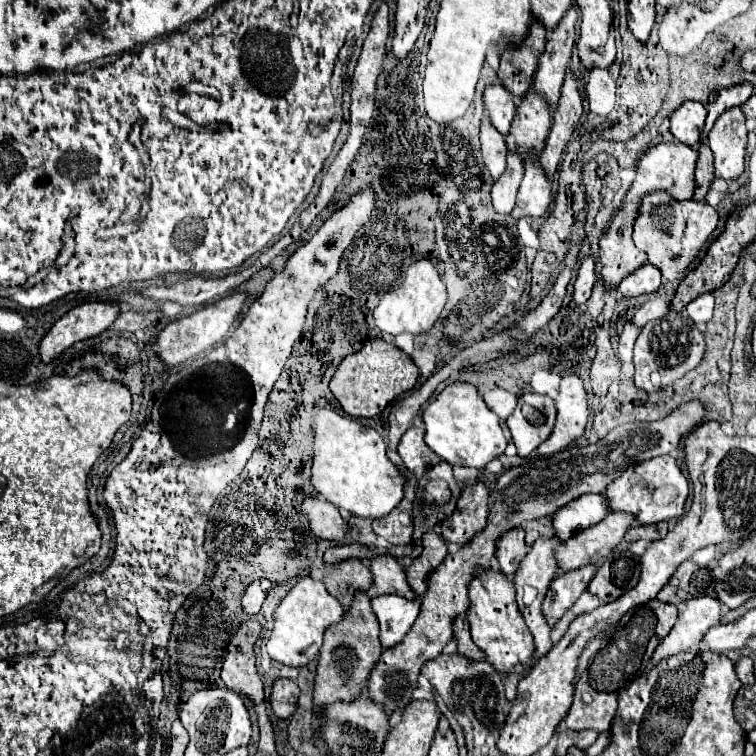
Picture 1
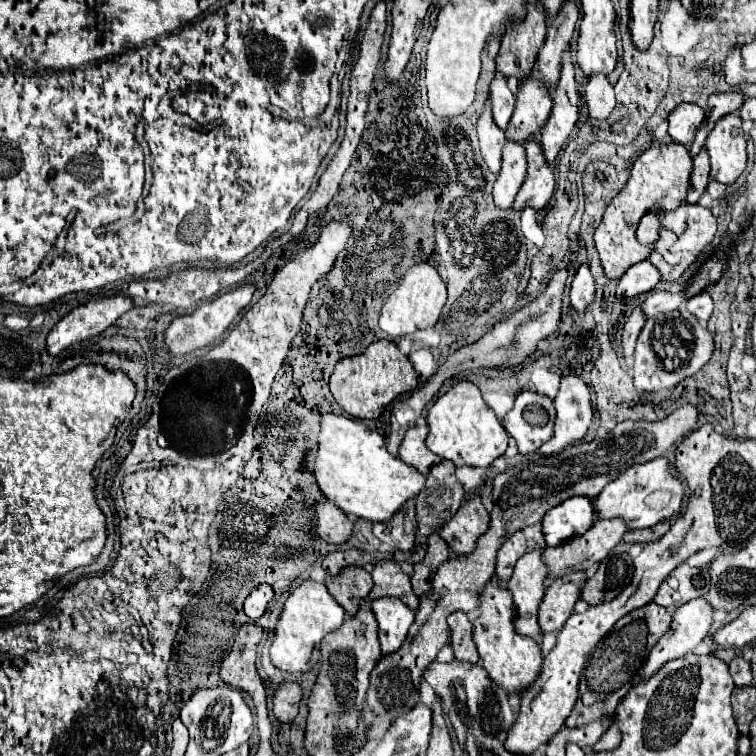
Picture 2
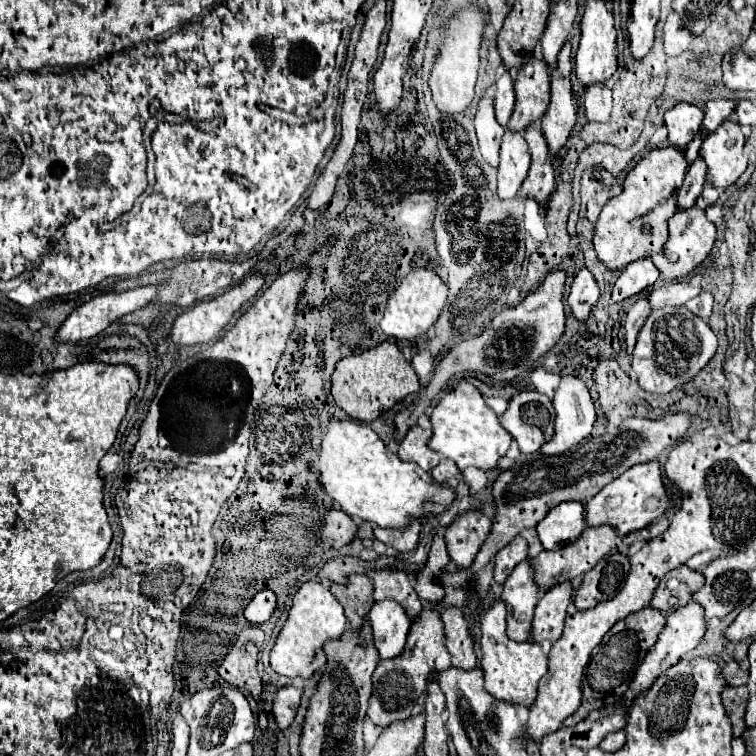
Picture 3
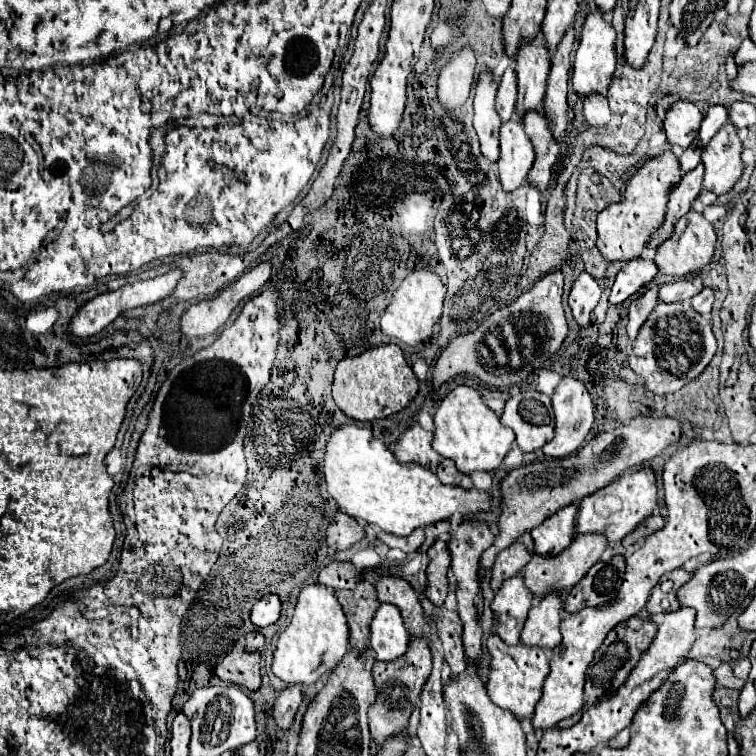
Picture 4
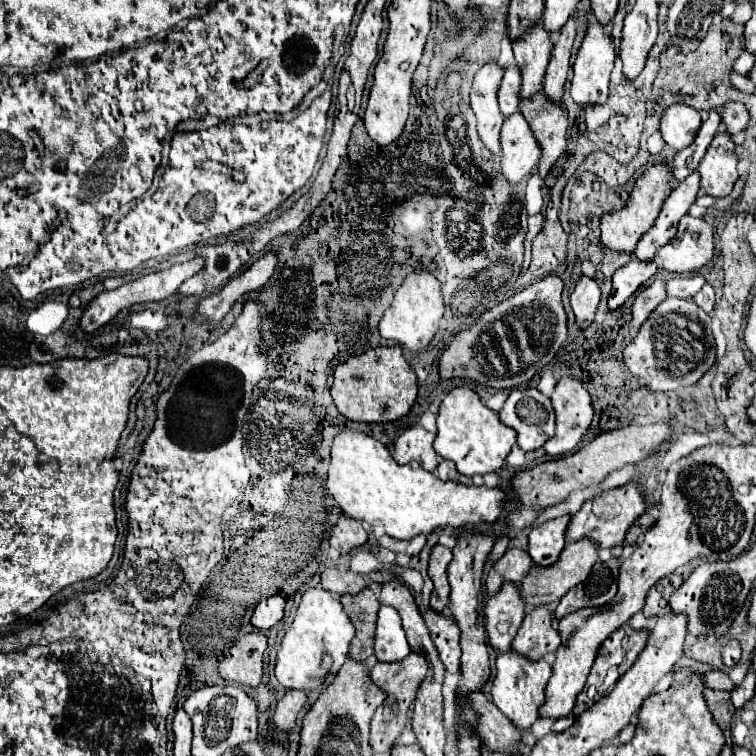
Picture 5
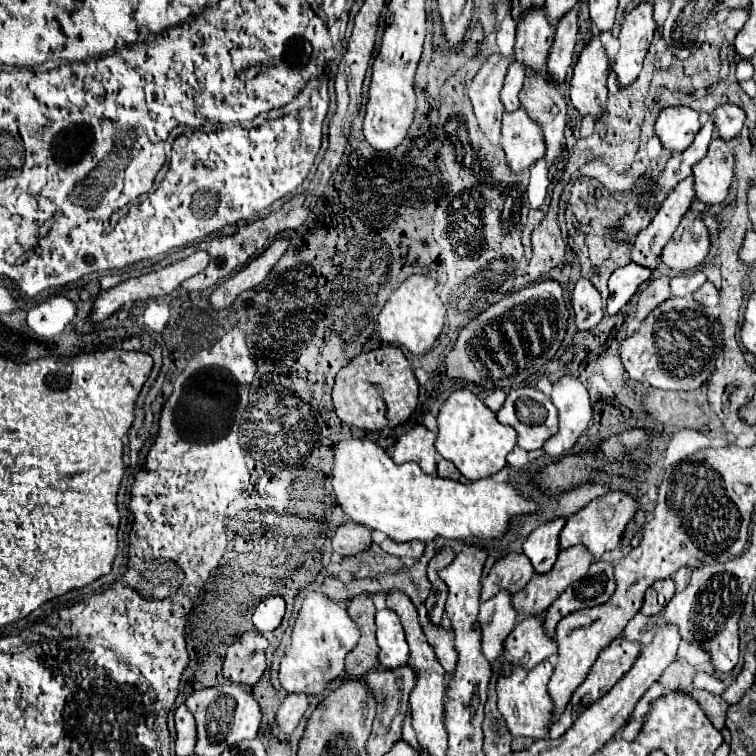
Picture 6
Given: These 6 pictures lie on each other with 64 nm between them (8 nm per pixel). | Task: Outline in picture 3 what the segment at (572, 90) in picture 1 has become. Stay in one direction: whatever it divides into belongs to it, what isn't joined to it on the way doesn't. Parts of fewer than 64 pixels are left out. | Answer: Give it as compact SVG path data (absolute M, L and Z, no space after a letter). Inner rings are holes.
M570 38L564 42L558 52L558 64L550 72L550 106L542 116L542 132L550 146L550 152L556 154L568 140L572 126L576 124L576 106L572 100L572 58L570 58Z

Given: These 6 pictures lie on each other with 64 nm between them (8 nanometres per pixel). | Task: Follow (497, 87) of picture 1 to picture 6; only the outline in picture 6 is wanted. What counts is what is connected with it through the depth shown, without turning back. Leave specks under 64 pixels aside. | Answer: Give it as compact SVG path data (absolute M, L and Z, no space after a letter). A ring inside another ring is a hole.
M512 62L510 68L508 68L508 74L506 74L506 80L504 80L504 88L502 88L502 102L504 102L504 108L508 112L514 112L516 108L520 108L518 94L522 90L524 78L526 78L524 64Z

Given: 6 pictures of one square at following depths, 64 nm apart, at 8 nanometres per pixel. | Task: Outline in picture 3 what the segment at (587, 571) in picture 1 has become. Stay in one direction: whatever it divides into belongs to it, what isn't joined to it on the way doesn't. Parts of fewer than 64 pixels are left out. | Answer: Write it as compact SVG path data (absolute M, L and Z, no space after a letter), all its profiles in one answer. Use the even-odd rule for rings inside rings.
M556 584L552 586L534 608L532 628L530 628L530 642L556 642L562 634L566 610L572 604L572 584Z

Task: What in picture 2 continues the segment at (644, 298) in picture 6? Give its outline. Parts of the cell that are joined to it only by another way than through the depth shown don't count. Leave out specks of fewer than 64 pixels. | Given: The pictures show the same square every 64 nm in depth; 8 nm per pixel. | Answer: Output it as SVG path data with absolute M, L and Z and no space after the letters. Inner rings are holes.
M636 306L632 310L632 314L628 316L628 320L624 324L624 332L622 332L622 348L624 348L626 358L632 358L634 344L636 344L636 338L640 334L644 322L646 322L646 314L640 310L640 306Z

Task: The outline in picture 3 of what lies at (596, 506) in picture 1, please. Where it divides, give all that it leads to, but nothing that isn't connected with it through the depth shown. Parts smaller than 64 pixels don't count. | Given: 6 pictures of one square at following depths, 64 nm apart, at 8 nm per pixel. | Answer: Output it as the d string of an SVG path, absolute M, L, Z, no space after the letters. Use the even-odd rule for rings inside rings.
M568 502L568 504L558 504L536 526L536 532L544 550L558 550L566 544L572 544L580 536L580 530L584 528L586 528L584 504Z

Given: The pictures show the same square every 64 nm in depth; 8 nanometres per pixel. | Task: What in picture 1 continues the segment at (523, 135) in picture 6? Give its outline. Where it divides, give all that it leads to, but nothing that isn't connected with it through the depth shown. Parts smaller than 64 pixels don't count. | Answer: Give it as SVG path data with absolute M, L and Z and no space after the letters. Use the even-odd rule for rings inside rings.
M508 150L506 154L506 170L492 186L492 204L500 214L510 214L516 202L516 192L524 176L524 162L520 152Z

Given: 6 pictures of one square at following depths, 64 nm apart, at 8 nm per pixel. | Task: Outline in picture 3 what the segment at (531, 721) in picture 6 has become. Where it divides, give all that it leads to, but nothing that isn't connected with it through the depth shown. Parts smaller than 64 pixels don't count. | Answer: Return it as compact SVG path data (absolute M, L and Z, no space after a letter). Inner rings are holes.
M496 600L492 608L480 618L482 628L482 668L486 676L486 690L502 702L510 702L514 706L526 706L530 708L538 696L538 682L548 672L548 658L544 656L540 644L534 642L514 642L508 640L504 628L506 620L506 608Z

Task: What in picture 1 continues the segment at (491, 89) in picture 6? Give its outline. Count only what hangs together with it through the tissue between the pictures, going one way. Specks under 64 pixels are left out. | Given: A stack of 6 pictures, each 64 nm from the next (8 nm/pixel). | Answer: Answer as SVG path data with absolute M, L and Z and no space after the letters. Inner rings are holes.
M484 118L480 124L480 144L486 168L494 178L498 178L506 166L506 142L504 136L492 126L490 118Z

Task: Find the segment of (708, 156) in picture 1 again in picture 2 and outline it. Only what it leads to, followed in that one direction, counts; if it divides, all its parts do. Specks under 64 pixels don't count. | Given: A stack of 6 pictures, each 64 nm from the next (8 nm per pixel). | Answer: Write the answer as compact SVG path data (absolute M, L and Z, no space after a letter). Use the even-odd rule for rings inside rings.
M702 150L694 158L694 168L692 168L692 174L690 174L686 204L696 204L698 202L698 198L706 192L708 180L710 180L710 176L708 176L708 154Z

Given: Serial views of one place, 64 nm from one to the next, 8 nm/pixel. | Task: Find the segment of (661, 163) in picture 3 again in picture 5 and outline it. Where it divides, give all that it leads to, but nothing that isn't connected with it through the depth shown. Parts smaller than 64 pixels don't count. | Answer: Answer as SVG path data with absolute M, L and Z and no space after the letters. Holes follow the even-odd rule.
M656 164L652 168L648 168L634 184L632 192L630 192L630 200L626 204L626 208L622 208L620 212L612 212L612 216L604 216L602 220L602 244L610 250L618 250L618 252L628 252L632 254L636 248L636 242L640 240L640 236L644 232L648 232L648 228L652 228L666 196L670 194L672 188L672 172L668 168L668 164Z

